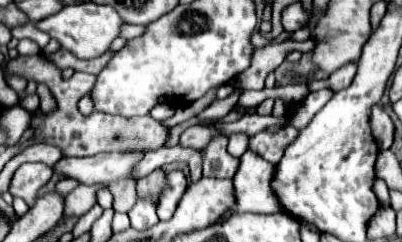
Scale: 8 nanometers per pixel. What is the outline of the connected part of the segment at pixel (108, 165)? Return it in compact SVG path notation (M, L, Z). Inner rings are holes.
M109 152L109 154L97 154L87 158L61 158L53 164L53 174L59 174L63 178L73 178L79 184L97 184L103 182L109 186L111 194L115 196L115 212L129 212L131 206L135 206L135 180L129 178L131 168L143 158L143 152Z

